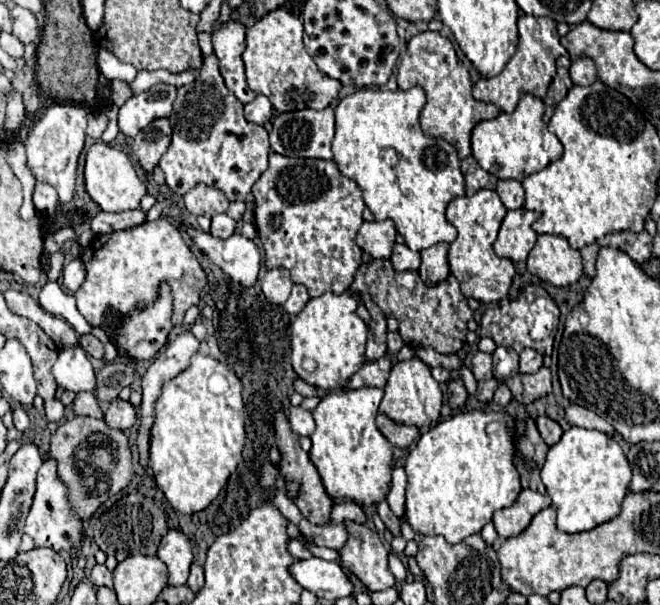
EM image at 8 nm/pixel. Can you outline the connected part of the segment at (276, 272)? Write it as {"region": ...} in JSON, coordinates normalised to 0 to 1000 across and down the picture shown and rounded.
{"region":[[[409,445],[403,448],[400,461],[397,461],[397,484],[403,488],[403,494],[415,504],[430,504],[433,494],[439,491],[442,481],[442,461],[436,445]]]}

